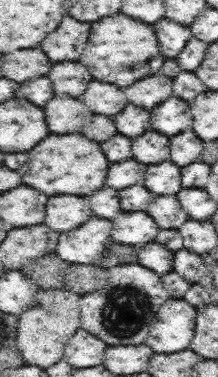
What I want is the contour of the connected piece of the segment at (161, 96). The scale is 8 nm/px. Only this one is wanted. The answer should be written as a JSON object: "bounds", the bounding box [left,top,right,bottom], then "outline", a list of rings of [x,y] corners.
{"bounds":[124,76,173,112],"outline":[[[149,76],[134,82],[134,86],[124,88],[128,102],[146,108],[148,112],[173,95],[173,82],[169,76]]]}

